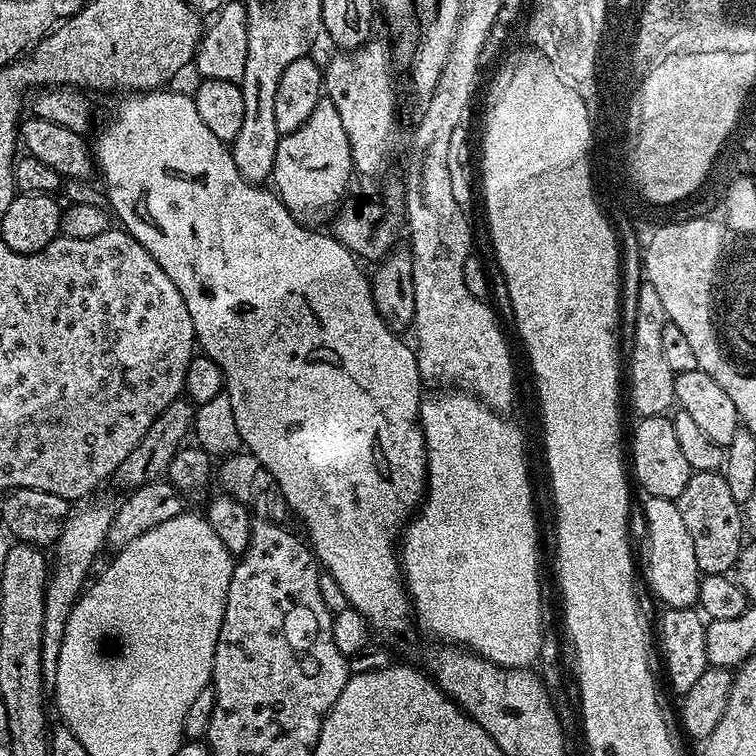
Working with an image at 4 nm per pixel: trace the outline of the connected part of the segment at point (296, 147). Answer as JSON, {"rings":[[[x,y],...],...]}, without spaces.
{"rings":[[[321,98],[298,130],[280,137],[270,180],[276,183],[274,191],[294,219],[305,226],[329,223],[334,209],[345,199],[348,183],[354,180],[350,138],[342,130],[342,118],[334,102]]]}

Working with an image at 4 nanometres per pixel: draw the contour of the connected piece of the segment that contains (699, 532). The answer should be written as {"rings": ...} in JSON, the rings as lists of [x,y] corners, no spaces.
{"rings":[[[723,471],[693,472],[686,482],[686,490],[682,490],[675,502],[678,514],[682,514],[682,522],[694,542],[694,559],[698,562],[700,573],[704,576],[731,573],[740,556],[740,549],[746,543],[746,521],[741,504],[734,502],[730,486],[726,486]]]}

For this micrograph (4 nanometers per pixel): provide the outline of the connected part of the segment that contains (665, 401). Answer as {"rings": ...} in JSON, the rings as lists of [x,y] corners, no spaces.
{"rings":[[[647,282],[641,283],[636,292],[636,317],[632,320],[632,353],[626,356],[626,396],[632,399],[632,408],[640,418],[665,415],[676,399],[677,373],[670,370],[662,350],[662,326],[668,323],[658,290]]]}

